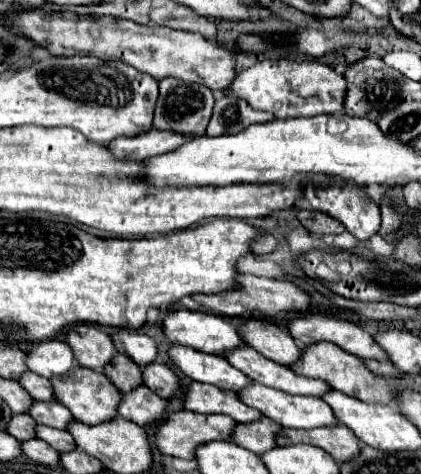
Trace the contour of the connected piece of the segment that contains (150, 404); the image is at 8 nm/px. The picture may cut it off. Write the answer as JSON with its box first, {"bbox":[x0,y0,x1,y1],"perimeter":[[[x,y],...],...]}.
{"bbox":[121,387,167,427],"perimeter":[[[137,387],[131,393],[123,395],[121,401],[121,417],[147,427],[165,417],[167,401],[153,393],[149,387]]]}

